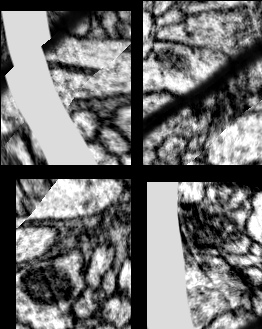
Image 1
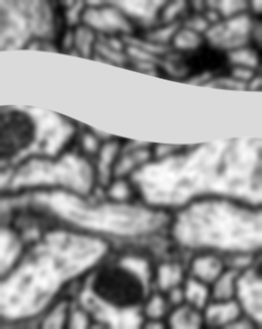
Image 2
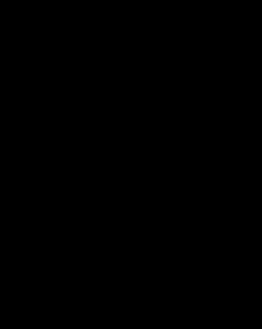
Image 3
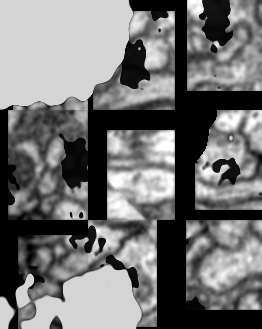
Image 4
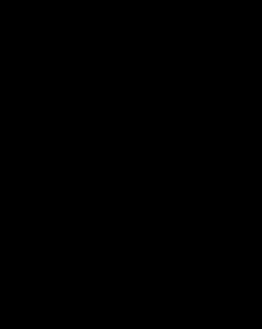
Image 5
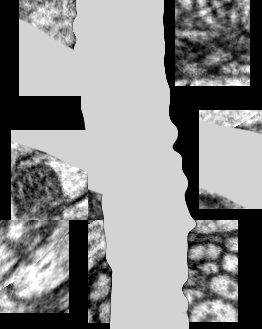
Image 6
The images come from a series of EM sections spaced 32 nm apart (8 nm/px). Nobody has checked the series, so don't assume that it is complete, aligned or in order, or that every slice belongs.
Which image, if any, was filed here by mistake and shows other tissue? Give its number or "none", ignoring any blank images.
none

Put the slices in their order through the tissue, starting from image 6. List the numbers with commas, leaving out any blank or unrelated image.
6, 2, 1, 4

